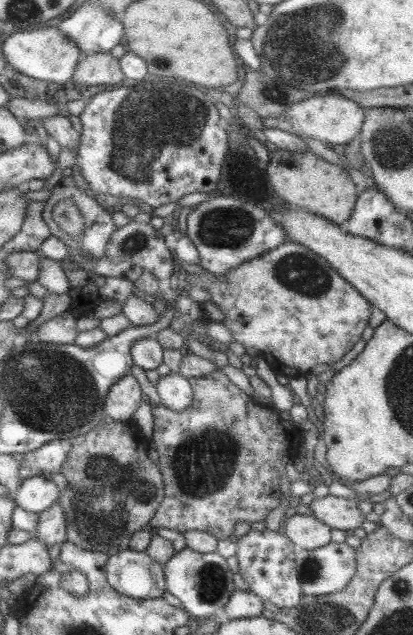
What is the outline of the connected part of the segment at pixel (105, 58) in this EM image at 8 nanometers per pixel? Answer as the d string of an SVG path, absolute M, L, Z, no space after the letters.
M98 52L84 57L79 61L72 83L84 85L116 85L127 79L119 59L112 57L110 52Z

